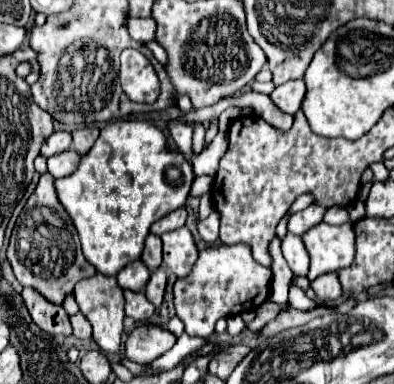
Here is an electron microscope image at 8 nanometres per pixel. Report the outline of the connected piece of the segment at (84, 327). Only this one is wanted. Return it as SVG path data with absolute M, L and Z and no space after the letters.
M80 311L76 315L72 315L70 321L72 321L72 327L74 327L74 337L78 337L78 339L92 339L90 321Z

